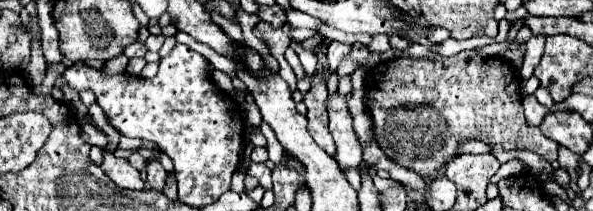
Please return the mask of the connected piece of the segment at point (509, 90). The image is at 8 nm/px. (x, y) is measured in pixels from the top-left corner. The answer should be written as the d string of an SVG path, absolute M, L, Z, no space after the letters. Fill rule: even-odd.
M462 51L454 57L436 57L434 61L428 59L392 59L382 61L368 71L368 111L374 123L374 135L378 147L392 157L398 165L416 171L422 177L432 177L444 169L452 157L458 155L460 143L480 139L488 145L500 147L504 151L514 149L528 149L544 157L548 163L556 159L558 143L544 137L538 127L528 127L522 111L522 101L518 91L522 87L520 75L512 63L500 57L480 57L474 51ZM384 91L390 93L390 99L378 99L374 95L382 95Z

